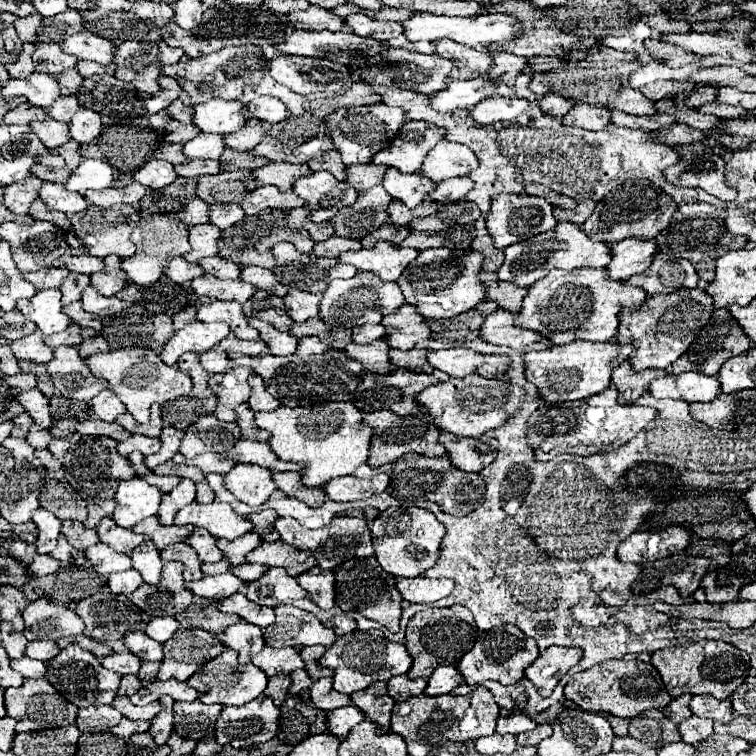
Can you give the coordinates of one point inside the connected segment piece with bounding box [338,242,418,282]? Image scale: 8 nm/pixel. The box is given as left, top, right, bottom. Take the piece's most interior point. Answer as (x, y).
(386, 260)

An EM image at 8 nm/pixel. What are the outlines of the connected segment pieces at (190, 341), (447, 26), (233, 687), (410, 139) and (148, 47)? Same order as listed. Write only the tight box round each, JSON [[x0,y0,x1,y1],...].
[[160,322,230,366],[402,14,524,50],[186,650,268,706],[372,122,444,174],[112,40,184,94]]

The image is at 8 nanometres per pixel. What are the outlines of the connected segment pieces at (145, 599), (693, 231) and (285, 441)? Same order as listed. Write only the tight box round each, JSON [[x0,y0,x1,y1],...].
[[130,562,194,616],[656,218,748,282],[254,402,372,488]]

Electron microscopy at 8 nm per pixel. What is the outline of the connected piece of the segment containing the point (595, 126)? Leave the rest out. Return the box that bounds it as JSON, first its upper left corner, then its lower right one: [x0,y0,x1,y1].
[562,102,610,130]

